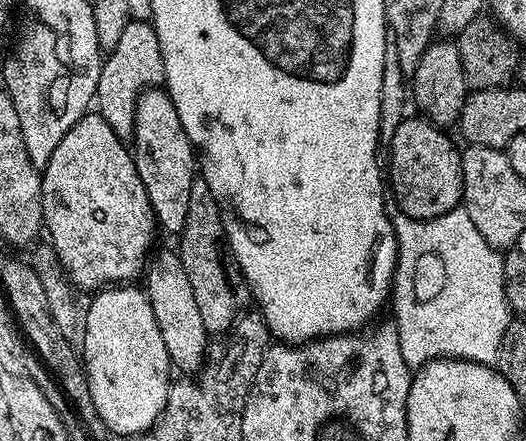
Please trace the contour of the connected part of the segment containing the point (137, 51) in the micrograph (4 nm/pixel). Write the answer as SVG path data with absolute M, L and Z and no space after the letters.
M131 20L125 24L116 46L102 59L94 99L97 113L107 121L109 128L113 128L113 132L117 132L119 138L127 140L134 135L137 100L143 91L158 87L163 82L164 72L161 44L154 25L147 20Z

